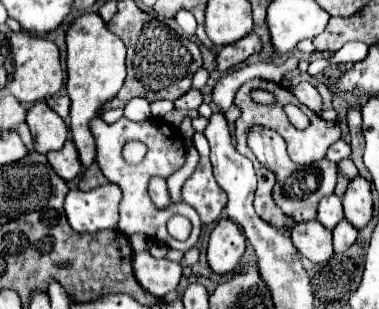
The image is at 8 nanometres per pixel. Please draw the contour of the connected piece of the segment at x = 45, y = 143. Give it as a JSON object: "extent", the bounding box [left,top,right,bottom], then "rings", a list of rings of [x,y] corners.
{"extent":[27,102,67,154],"rings":[[[37,102],[27,110],[27,126],[37,152],[47,154],[59,150],[67,140],[67,124],[45,102]]]}

